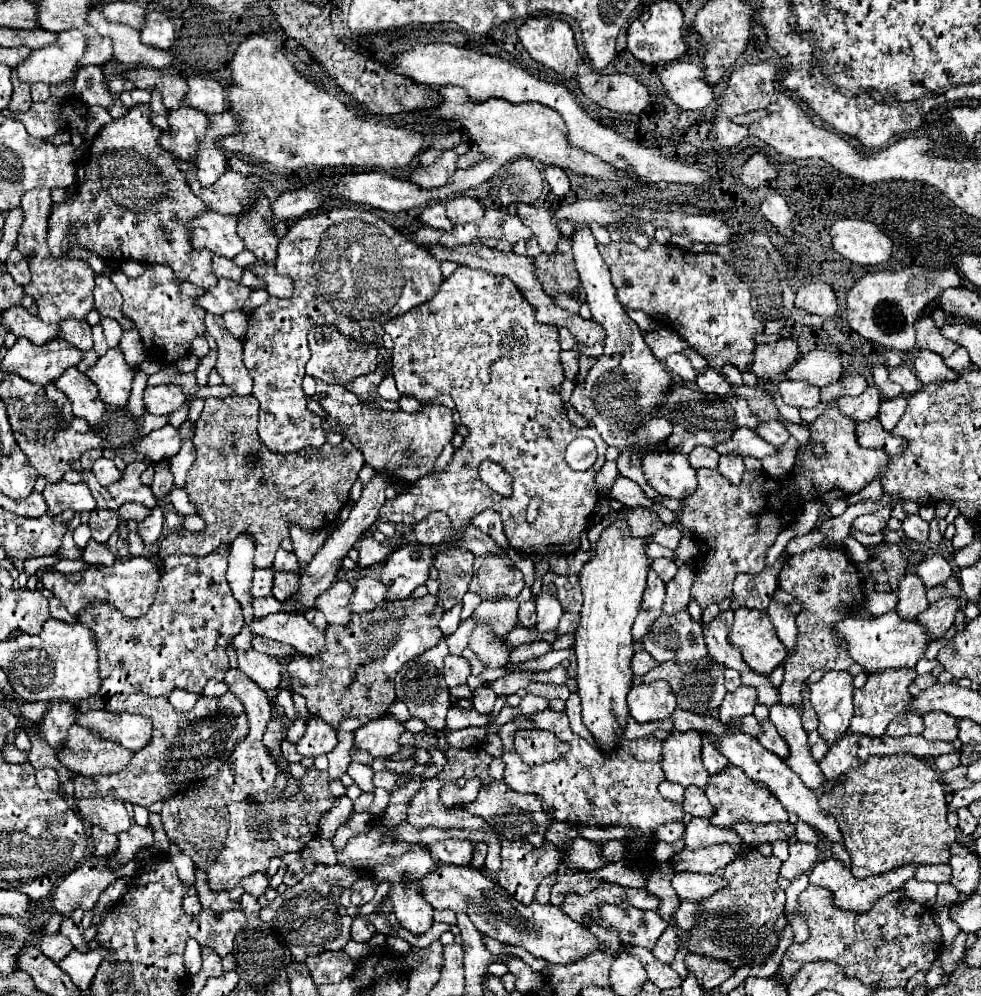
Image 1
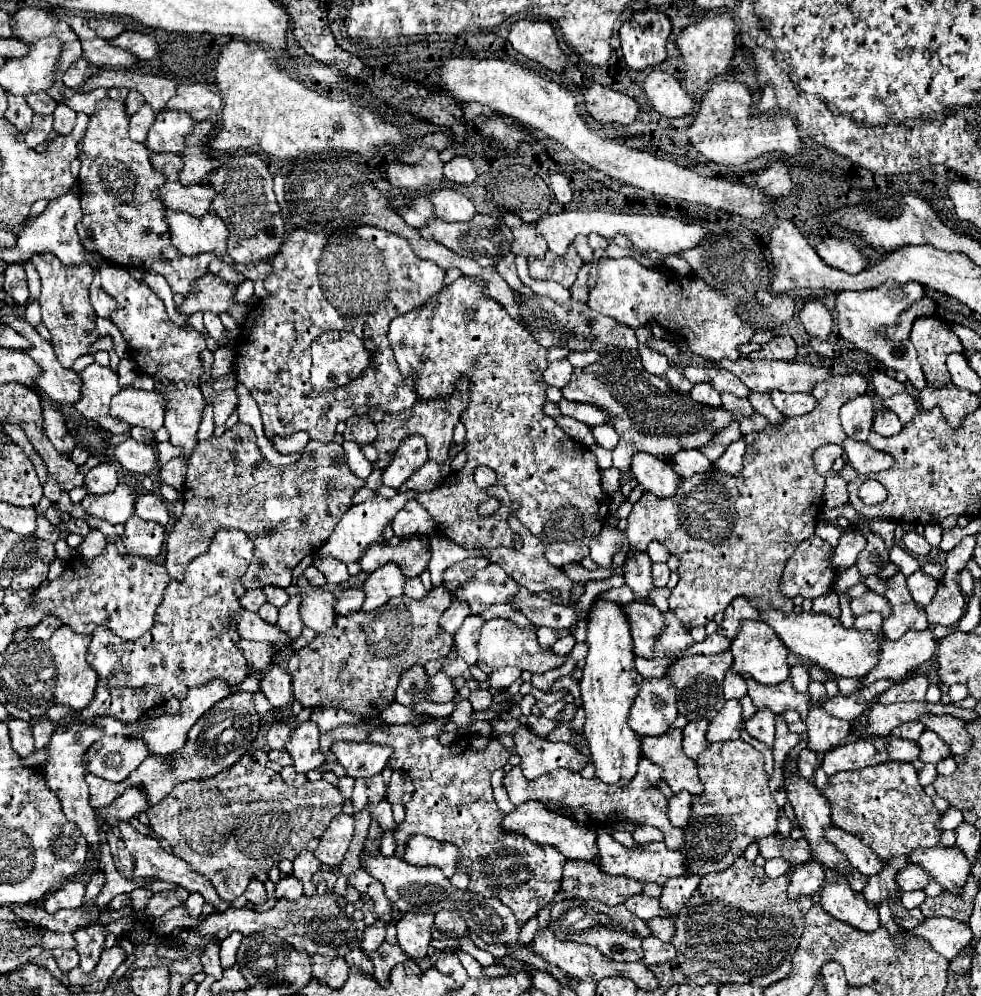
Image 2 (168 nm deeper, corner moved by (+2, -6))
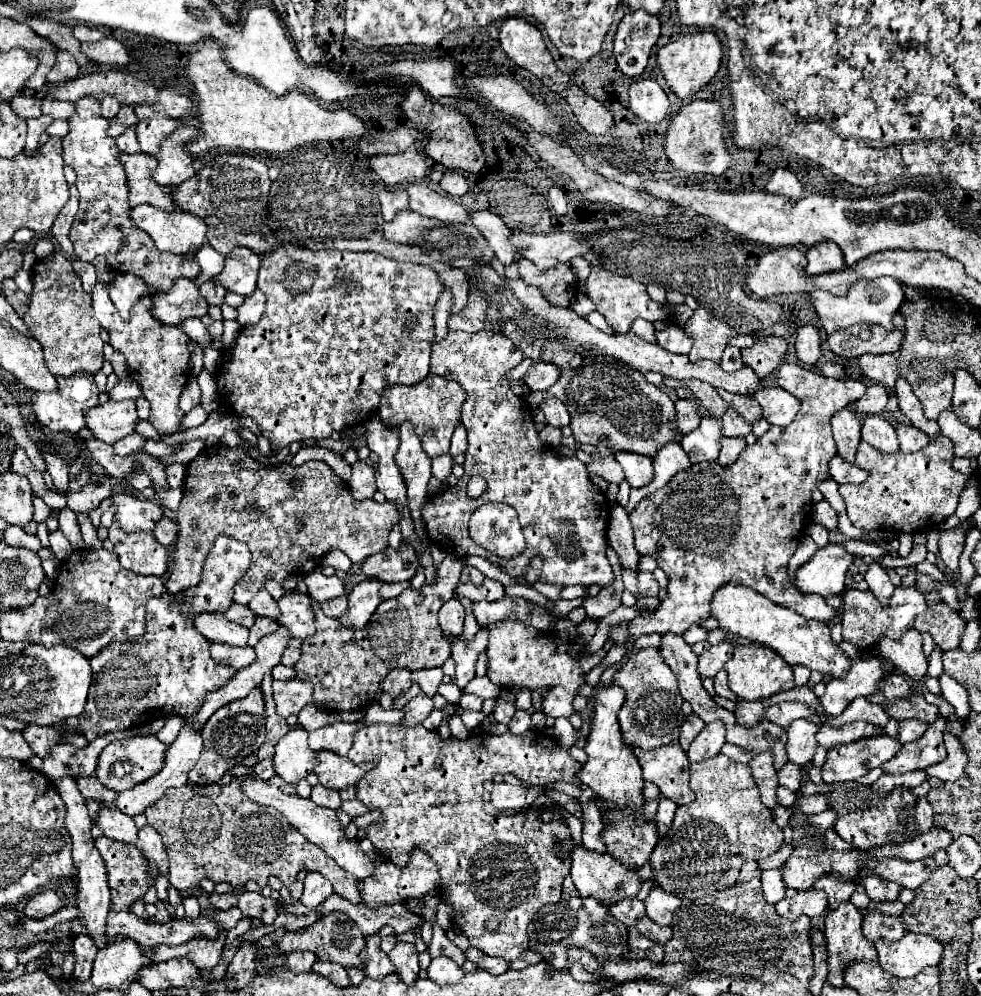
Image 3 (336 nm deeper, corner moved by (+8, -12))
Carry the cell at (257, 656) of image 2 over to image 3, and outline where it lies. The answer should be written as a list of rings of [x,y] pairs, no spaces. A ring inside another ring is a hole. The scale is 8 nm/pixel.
[[[211,642],[209,646],[211,650],[211,658],[219,664],[231,666],[235,670],[245,668],[247,664],[251,664],[251,660],[255,660],[255,650],[251,646],[227,646],[227,644],[219,644],[219,642]]]

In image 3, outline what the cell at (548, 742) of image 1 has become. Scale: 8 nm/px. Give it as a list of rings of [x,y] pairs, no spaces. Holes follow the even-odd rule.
[[[377,724],[377,726],[369,726],[369,728],[361,728],[357,734],[355,734],[355,742],[353,742],[353,750],[349,752],[349,760],[351,762],[375,762],[375,768],[367,772],[367,776],[361,778],[359,784],[355,784],[357,788],[357,800],[361,800],[369,812],[371,810],[379,810],[381,812],[381,818],[373,824],[367,826],[365,830],[365,838],[371,840],[371,844],[375,846],[375,850],[379,850],[389,862],[393,862],[395,866],[399,868],[405,868],[409,864],[409,856],[415,848],[423,850],[435,864],[437,864],[437,870],[439,870],[439,894],[449,898],[451,906],[453,906],[453,928],[459,930],[461,934],[465,934],[471,942],[471,946],[479,948],[481,952],[485,952],[487,956],[495,956],[495,958],[503,958],[505,962],[513,962],[515,958],[519,958],[525,950],[527,950],[527,924],[531,922],[531,918],[535,916],[535,912],[545,906],[545,904],[557,904],[561,900],[561,884],[563,884],[563,878],[569,874],[571,870],[571,856],[569,856],[569,850],[573,848],[573,838],[571,838],[571,832],[569,832],[569,826],[563,818],[553,818],[551,822],[543,822],[541,820],[541,808],[545,806],[531,806],[527,812],[521,812],[521,814],[513,814],[513,816],[491,816],[483,810],[483,784],[487,780],[491,780],[495,774],[515,774],[519,776],[519,779],[523,780],[525,784],[551,784],[551,782],[569,782],[569,784],[579,784],[579,770],[583,768],[581,762],[573,760],[569,756],[569,752],[565,748],[561,748],[555,740],[539,740],[539,736],[533,732],[533,730],[527,730],[523,734],[513,734],[513,732],[505,732],[501,736],[491,736],[491,734],[475,734],[467,740],[457,740],[457,738],[449,738],[449,740],[443,740],[439,736],[439,732],[427,732],[423,726],[415,726],[415,728],[399,728],[399,726],[387,726],[387,724]],[[553,826],[561,826],[561,858],[559,858],[559,850],[557,850],[557,832]],[[493,918],[497,920],[497,932],[489,932],[485,928],[485,922]]]

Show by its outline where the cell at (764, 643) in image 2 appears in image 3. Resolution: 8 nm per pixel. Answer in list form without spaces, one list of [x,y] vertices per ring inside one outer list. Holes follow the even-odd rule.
[[[735,646],[733,658],[725,664],[725,670],[729,672],[729,688],[737,694],[741,700],[763,700],[769,698],[781,690],[791,690],[795,686],[793,670],[791,666],[769,648],[763,646]]]

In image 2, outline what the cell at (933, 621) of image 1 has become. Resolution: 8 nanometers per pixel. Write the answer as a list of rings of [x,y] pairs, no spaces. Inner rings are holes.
[[[933,628],[925,630],[907,630],[899,640],[885,640],[881,644],[879,664],[865,676],[863,686],[869,686],[881,678],[903,678],[909,670],[933,658],[937,650],[937,640]]]

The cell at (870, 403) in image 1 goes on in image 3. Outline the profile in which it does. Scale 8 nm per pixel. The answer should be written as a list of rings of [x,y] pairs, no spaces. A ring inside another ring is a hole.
[[[843,408],[843,410],[839,410],[839,414],[833,416],[831,426],[833,426],[831,428],[833,430],[833,440],[837,444],[837,454],[843,456],[843,460],[853,462],[857,444],[861,442],[859,416],[851,408]]]

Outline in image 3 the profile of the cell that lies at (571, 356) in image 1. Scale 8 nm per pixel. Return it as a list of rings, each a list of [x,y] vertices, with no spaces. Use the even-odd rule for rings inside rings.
[[[537,362],[529,368],[529,372],[523,376],[523,384],[537,392],[537,390],[547,390],[549,386],[553,386],[561,376],[561,370],[555,364],[547,364],[547,362]]]

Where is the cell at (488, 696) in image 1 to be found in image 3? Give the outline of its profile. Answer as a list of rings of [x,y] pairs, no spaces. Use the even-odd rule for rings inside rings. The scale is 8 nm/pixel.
[[[467,692],[461,694],[461,700],[459,700],[461,710],[481,710],[481,706],[483,706],[483,698],[475,694],[467,694]]]

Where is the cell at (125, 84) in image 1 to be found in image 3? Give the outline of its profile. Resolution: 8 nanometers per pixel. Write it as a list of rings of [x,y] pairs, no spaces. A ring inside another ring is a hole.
[[[107,96],[107,98],[101,102],[101,114],[103,114],[105,118],[109,118],[109,120],[119,112],[119,108],[121,108],[121,104],[119,104],[115,98],[111,98],[111,96]]]

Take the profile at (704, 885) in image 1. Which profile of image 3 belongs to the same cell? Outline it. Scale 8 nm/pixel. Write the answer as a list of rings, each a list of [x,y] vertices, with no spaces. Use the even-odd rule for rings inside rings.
[[[653,886],[649,896],[645,898],[645,908],[647,908],[647,916],[659,924],[659,926],[669,926],[675,908],[679,908],[681,898],[669,892],[663,892],[663,888]]]

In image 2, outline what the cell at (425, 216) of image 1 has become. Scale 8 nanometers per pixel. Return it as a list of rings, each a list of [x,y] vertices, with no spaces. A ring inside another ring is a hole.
[[[417,198],[413,200],[411,206],[401,208],[401,216],[409,226],[421,230],[429,224],[429,220],[435,218],[435,212],[433,212],[433,204],[427,198]]]

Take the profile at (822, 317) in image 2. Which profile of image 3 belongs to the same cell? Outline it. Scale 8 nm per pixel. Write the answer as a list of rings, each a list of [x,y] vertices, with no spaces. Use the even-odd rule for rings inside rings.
[[[805,324],[799,328],[797,332],[797,342],[795,342],[795,348],[797,348],[797,358],[803,362],[803,364],[815,364],[819,360],[819,332],[815,326],[811,324]]]

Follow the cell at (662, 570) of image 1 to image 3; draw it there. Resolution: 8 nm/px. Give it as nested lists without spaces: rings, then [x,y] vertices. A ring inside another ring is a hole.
[[[639,572],[637,592],[639,592],[641,596],[657,596],[657,592],[659,592],[659,584],[657,584],[653,572]]]

